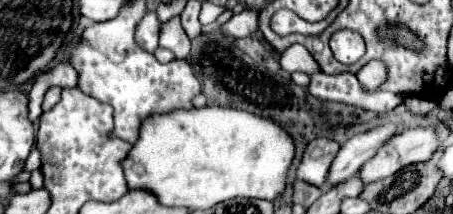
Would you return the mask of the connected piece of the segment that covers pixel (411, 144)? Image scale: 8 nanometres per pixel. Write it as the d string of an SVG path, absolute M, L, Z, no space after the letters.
M433 124L423 128L409 128L393 136L361 170L361 178L365 184L387 178L401 168L417 162L427 162L437 152L437 128Z

